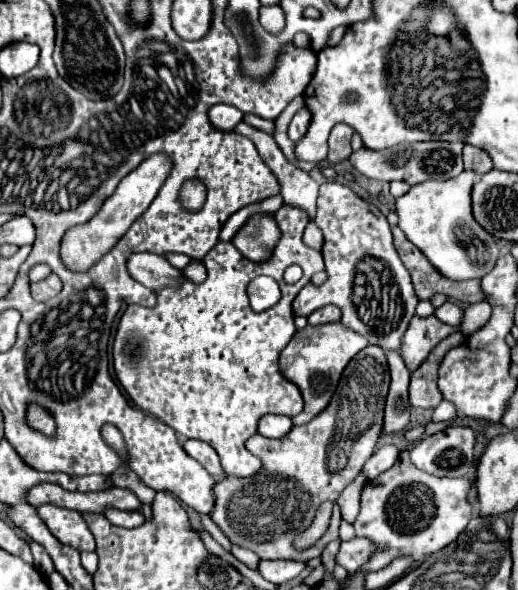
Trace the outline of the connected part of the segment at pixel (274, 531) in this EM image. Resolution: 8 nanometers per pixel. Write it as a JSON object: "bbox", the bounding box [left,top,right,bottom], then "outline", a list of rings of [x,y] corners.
{"bbox":[212,346,390,560],"outline":[[[366,346],[348,362],[330,404],[316,418],[304,426],[294,426],[282,438],[268,439],[258,433],[249,438],[245,446],[262,460],[260,472],[248,478],[226,476],[214,486],[216,506],[212,520],[230,542],[244,546],[266,560],[318,558],[326,544],[338,538],[342,518],[336,504],[328,532],[314,546],[298,552],[294,548],[294,538],[312,524],[318,506],[326,500],[336,500],[372,456],[382,434],[388,384],[390,372],[384,350],[380,346]]]}

